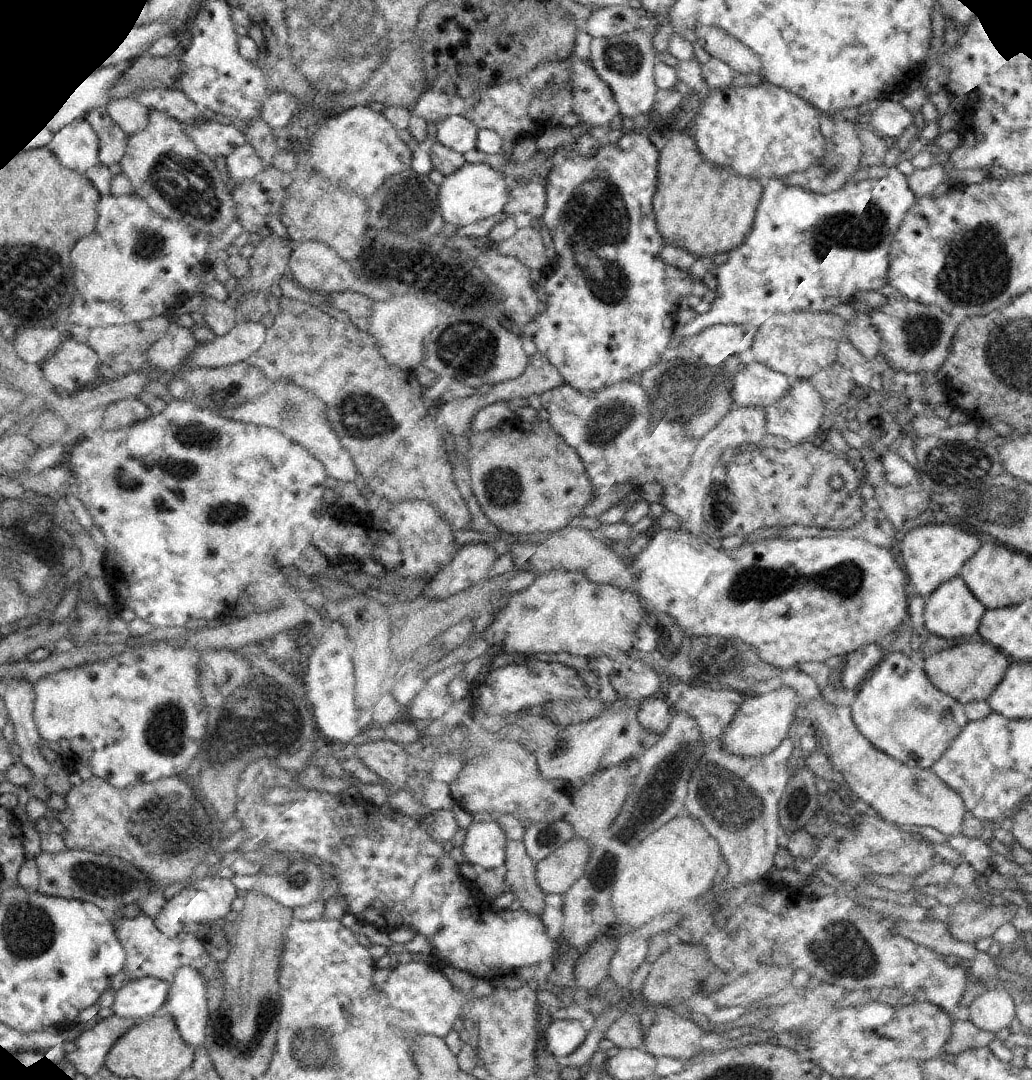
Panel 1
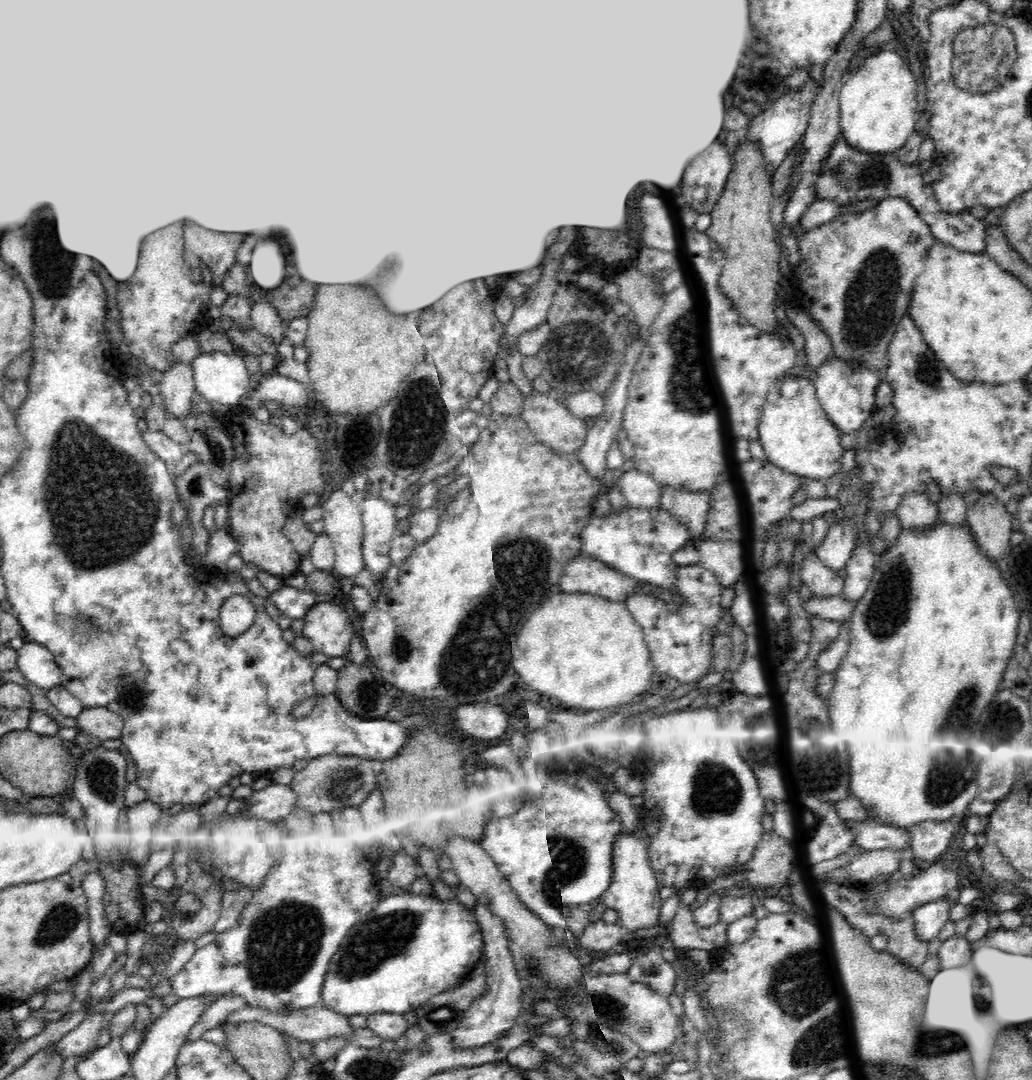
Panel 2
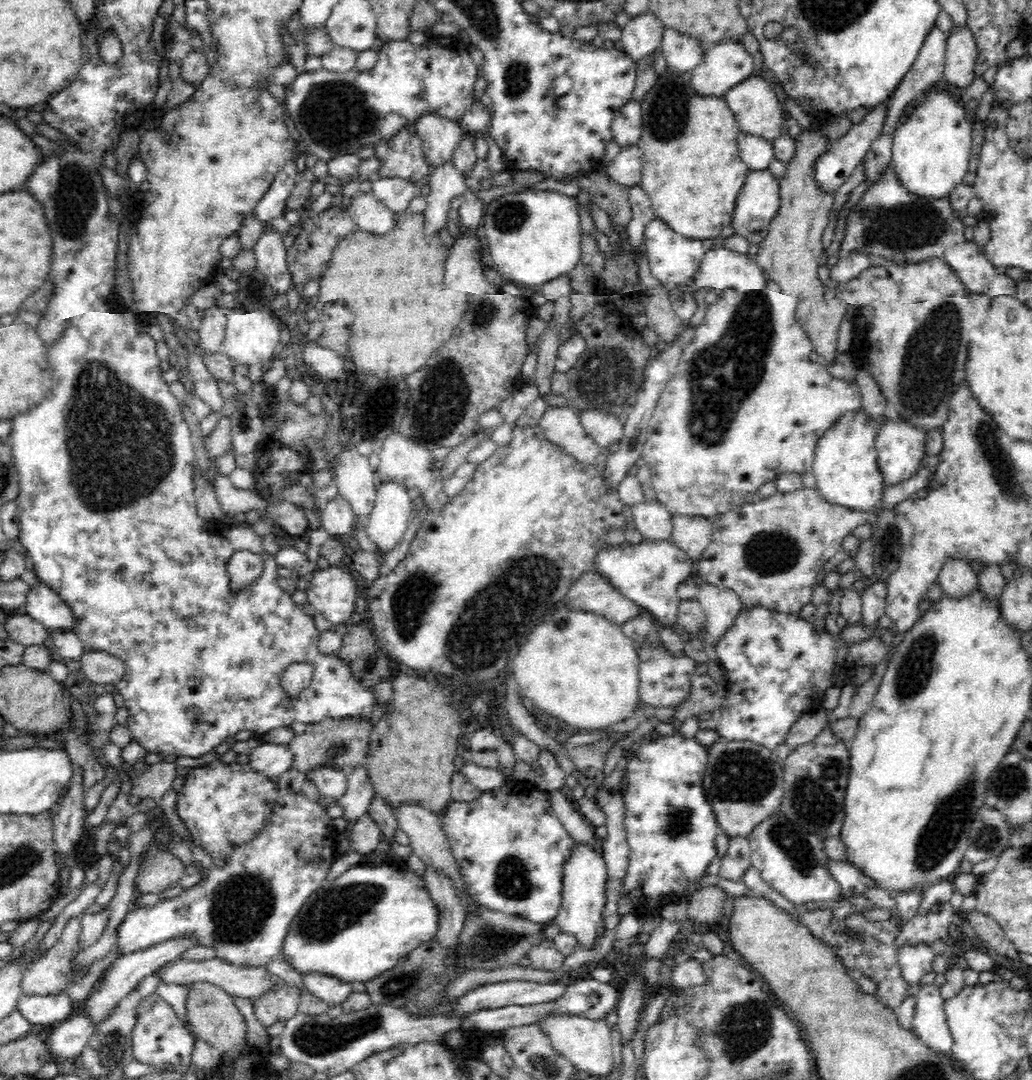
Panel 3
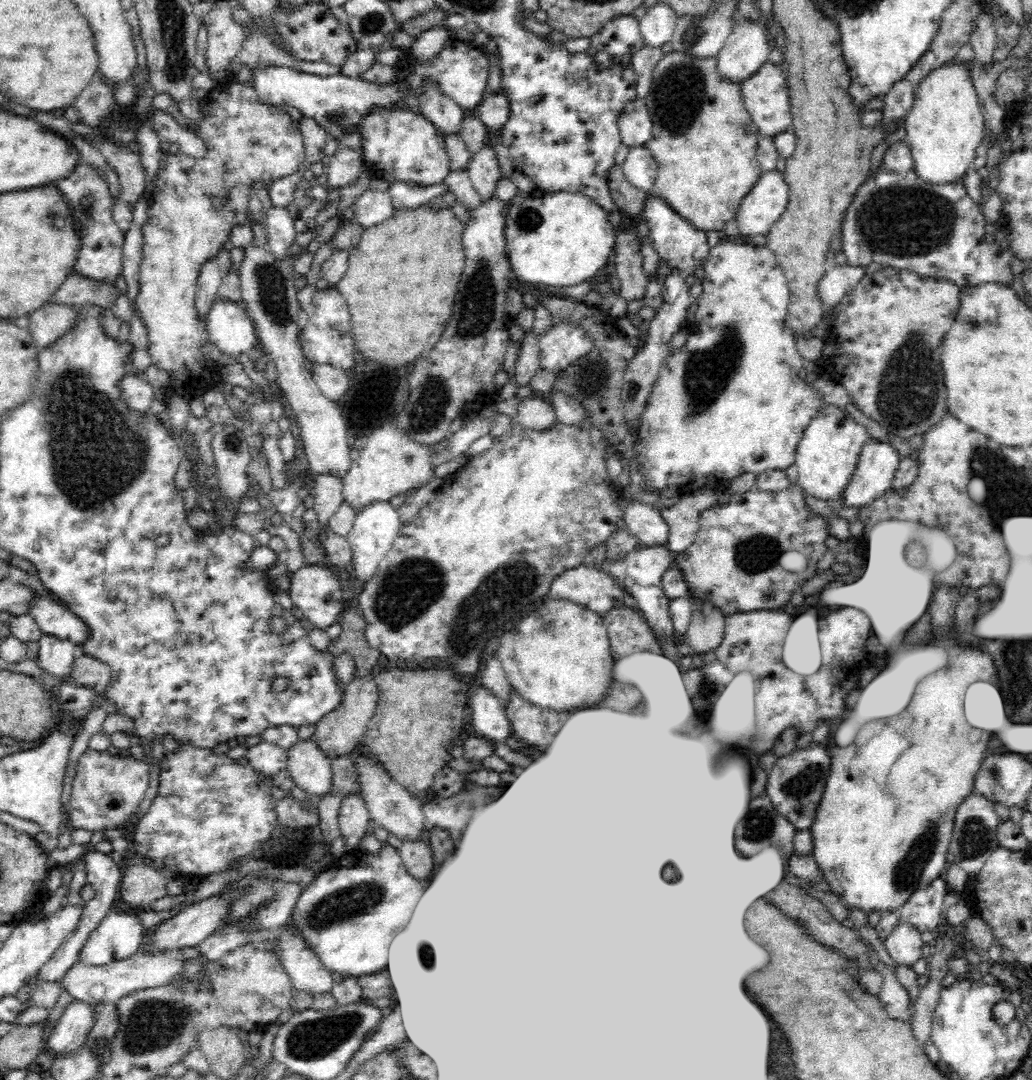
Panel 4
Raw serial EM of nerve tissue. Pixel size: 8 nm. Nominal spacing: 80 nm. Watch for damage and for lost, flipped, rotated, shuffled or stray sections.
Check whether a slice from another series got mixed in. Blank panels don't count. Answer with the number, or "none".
1

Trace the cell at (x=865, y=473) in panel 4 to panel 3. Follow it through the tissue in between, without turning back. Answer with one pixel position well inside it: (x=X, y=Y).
(x=900, y=447)

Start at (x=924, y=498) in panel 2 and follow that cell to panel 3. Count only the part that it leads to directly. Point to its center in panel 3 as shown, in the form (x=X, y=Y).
(x=957, y=579)

